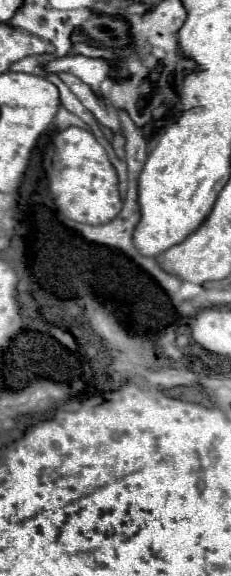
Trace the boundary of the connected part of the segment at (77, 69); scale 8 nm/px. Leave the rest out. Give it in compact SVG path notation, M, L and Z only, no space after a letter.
M68 54L64 58L54 58L48 64L44 64L44 70L48 74L60 74L60 72L70 72L84 80L96 94L100 94L100 82L110 78L112 66L106 60L94 60L78 54Z

